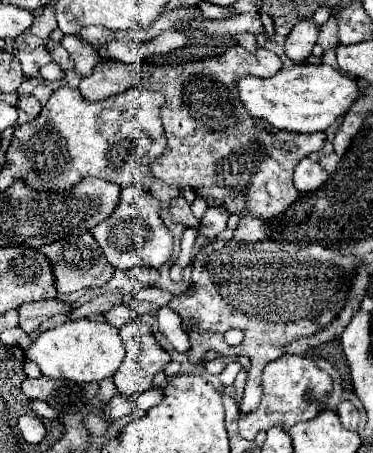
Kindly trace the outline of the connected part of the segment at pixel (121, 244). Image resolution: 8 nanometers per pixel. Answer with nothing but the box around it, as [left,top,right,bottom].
[92,180,174,270]

